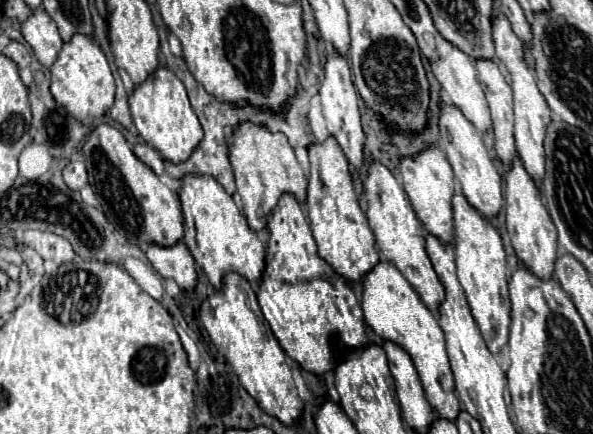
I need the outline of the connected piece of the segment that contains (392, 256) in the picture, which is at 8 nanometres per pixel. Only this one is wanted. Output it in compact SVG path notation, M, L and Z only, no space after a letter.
M373 163L367 171L363 187L365 187L363 195L367 199L367 219L375 233L377 247L381 249L381 257L385 261L389 261L391 265L395 265L403 273L403 277L413 285L413 289L417 291L421 301L431 311L437 311L439 305L445 301L445 287L443 287L441 279L437 277L437 273L431 265L431 259L427 255L423 225L417 219L403 189L399 187L399 181L387 167L383 167L381 163Z

